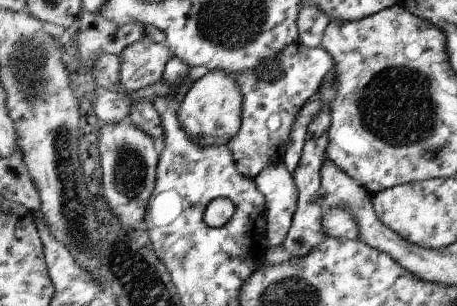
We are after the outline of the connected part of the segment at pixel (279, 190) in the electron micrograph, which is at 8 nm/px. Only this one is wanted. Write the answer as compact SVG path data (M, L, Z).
M284 163L267 167L256 179L268 207L268 231L270 248L280 246L288 238L292 221L299 205L299 188Z

